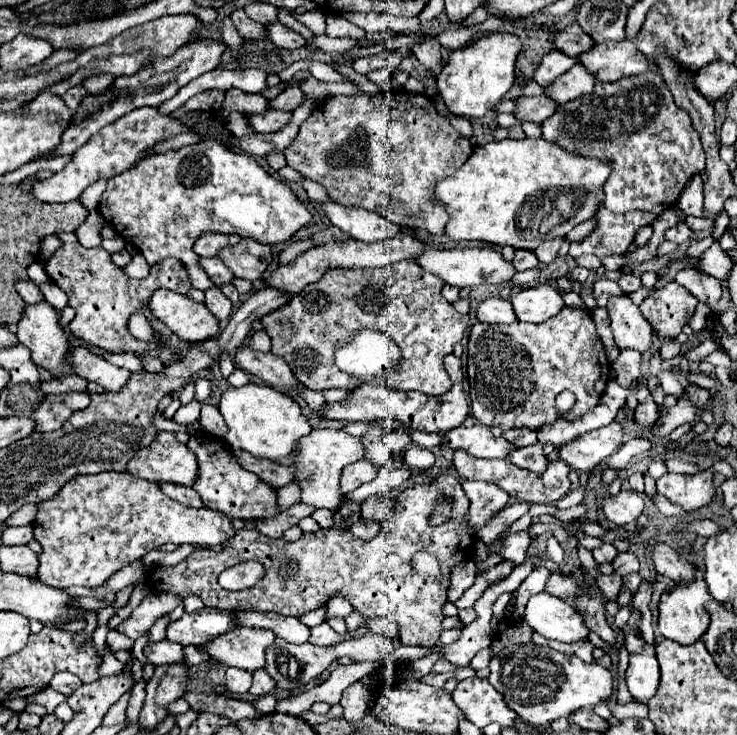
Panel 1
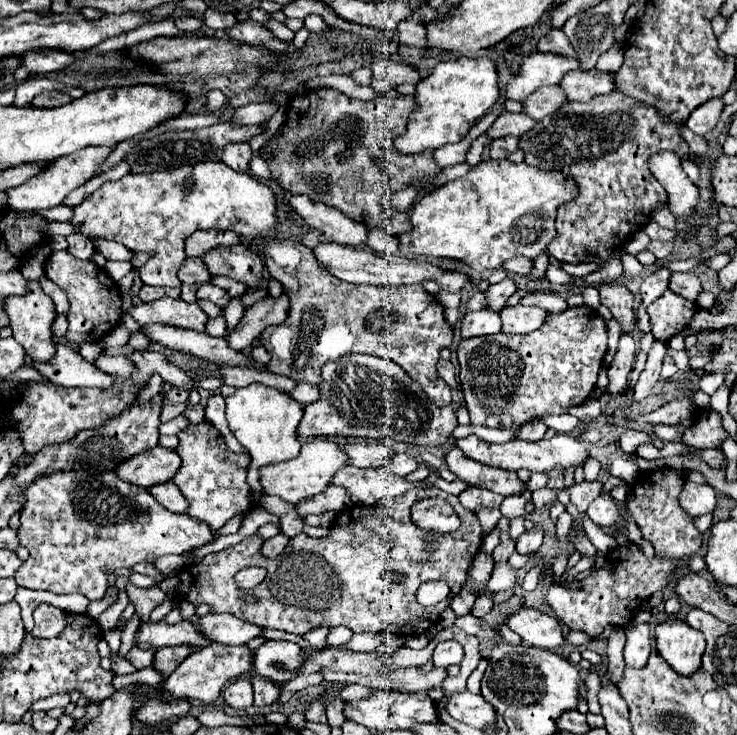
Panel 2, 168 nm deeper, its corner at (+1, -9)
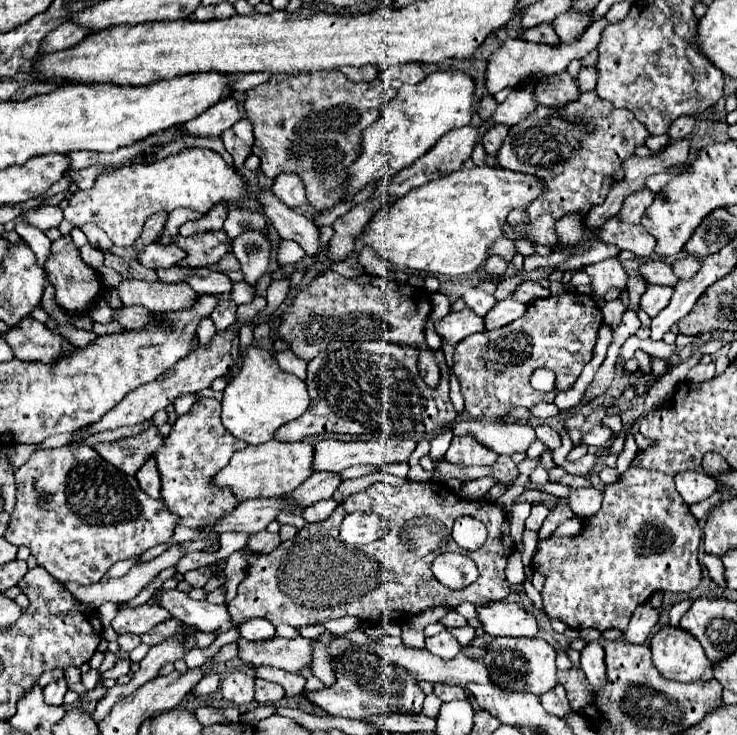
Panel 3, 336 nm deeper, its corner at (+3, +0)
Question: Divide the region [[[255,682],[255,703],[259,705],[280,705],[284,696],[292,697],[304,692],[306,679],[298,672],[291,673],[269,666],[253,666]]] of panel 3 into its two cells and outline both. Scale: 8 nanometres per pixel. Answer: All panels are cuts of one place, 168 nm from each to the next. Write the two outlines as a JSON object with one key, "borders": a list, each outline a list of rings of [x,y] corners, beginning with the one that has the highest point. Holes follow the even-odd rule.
{"borders":[[[[253,666],[255,678],[264,679],[271,683],[277,683],[285,689],[285,696],[292,697],[304,692],[306,679],[298,672],[291,673],[283,669],[275,669],[269,666]]],[[[257,679],[255,682],[255,703],[259,705],[280,705],[285,696],[285,689],[277,683]]]]}

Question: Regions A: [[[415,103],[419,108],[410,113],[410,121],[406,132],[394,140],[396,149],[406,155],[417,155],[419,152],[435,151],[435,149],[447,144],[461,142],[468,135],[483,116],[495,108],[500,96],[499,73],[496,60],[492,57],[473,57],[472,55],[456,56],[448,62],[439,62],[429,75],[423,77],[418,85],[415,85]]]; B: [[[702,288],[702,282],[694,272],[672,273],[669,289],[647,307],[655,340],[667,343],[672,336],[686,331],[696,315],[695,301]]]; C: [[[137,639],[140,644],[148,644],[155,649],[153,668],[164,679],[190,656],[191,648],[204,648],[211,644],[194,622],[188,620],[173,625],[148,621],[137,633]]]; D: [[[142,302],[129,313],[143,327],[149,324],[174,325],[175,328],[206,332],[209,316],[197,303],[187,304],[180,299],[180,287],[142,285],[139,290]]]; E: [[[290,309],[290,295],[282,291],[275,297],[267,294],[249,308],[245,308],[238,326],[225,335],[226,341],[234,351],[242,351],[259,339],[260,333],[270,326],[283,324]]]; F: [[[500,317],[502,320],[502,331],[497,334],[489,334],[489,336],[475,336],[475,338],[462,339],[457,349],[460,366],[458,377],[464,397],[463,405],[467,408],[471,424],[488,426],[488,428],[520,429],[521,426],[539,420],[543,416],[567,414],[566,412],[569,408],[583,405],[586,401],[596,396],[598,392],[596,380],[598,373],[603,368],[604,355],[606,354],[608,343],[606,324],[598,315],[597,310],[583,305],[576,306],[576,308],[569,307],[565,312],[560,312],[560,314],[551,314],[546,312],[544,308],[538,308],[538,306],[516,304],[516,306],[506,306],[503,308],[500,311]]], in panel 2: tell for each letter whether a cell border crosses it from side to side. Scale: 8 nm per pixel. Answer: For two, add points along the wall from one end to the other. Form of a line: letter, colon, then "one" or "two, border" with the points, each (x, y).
A: one
B: two, border (668, 289), (688, 300), (694, 301)
C: two, border (190, 648), (185, 644), (175, 644), (155, 649)
D: two, border (179, 299), (160, 296), (148, 302), (142, 301)
E: one
F: two, border (549, 313), (540, 327), (528, 333), (511, 334), (500, 331)

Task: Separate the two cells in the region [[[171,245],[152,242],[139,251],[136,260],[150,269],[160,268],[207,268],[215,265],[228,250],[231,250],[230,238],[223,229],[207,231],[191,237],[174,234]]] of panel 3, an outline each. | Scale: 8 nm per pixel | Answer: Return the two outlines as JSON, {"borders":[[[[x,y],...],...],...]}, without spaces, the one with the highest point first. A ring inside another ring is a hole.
{"borders":[[[[223,229],[191,237],[174,234],[170,243],[185,254],[179,264],[175,265],[178,268],[207,268],[221,261],[227,251],[232,249],[229,235]]],[[[152,242],[139,251],[136,260],[138,259],[138,262],[146,268],[160,270],[160,268],[169,268],[179,264],[184,256],[184,251],[179,247]]]]}

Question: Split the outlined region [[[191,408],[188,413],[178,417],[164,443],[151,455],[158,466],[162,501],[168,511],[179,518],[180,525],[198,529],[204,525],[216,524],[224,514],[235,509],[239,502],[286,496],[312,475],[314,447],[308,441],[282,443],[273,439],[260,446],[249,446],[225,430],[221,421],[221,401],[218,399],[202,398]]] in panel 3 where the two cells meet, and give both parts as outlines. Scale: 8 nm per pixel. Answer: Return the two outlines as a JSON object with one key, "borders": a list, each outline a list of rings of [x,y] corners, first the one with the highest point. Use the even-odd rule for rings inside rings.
{"borders":[[[[200,399],[185,415],[179,416],[171,427],[171,433],[156,449],[151,458],[156,460],[161,480],[160,496],[165,507],[179,518],[179,524],[187,528],[200,528],[216,524],[224,514],[238,505],[230,490],[212,486],[213,476],[228,465],[236,451],[246,448],[246,442],[236,439],[225,430],[221,421],[221,401]]],[[[271,440],[260,446],[249,446],[236,451],[224,469],[213,476],[212,486],[230,490],[236,501],[286,496],[304,483],[313,472],[314,447],[306,440],[282,443]]]]}

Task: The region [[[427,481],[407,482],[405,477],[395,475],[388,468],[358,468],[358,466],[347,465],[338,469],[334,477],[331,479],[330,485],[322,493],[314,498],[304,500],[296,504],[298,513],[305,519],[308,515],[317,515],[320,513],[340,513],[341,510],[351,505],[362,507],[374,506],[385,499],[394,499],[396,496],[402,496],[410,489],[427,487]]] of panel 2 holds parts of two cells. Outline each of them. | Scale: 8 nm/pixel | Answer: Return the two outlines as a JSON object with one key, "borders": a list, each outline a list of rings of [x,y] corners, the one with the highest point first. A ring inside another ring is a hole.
{"borders":[[[[347,465],[338,469],[331,483],[346,488],[353,505],[370,507],[385,499],[402,496],[410,489],[427,487],[427,481],[407,482],[388,468],[358,468]]],[[[330,483],[324,492],[318,493],[318,496],[314,498],[299,502],[296,508],[302,519],[305,519],[308,515],[326,512],[340,513],[351,505],[353,505],[351,495],[347,493],[346,488]]]]}

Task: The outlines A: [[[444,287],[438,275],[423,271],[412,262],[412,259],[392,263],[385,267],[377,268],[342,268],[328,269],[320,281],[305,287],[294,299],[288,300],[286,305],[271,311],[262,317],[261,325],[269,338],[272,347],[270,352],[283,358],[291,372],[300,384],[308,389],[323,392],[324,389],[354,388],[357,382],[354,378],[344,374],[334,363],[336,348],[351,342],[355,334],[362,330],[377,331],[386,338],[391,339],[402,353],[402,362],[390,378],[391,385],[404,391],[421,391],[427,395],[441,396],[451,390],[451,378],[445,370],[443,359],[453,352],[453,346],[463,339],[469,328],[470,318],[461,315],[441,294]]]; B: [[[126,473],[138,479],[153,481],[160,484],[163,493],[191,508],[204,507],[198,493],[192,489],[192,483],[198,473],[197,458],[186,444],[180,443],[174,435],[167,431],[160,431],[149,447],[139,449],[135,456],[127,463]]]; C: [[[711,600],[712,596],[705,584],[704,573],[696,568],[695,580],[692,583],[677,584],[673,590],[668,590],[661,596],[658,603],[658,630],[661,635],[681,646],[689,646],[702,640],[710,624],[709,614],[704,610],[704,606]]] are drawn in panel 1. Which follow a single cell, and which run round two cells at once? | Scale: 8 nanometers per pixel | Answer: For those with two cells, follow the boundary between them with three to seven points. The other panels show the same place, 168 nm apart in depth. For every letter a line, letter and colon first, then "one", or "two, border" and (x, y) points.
A: one
B: two, border (159, 483), (175, 482), (191, 487)
C: one

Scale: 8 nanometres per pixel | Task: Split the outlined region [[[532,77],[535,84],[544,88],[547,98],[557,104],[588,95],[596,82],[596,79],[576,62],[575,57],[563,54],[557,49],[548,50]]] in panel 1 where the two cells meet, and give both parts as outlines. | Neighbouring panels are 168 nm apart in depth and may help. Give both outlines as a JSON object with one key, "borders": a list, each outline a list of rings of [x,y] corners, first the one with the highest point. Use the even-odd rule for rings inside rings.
{"borders":[[[[557,49],[548,50],[533,73],[532,81],[543,88],[547,87],[552,80],[570,71],[575,64],[577,64],[575,57],[563,54]]],[[[577,63],[570,71],[555,78],[547,87],[544,87],[544,94],[557,104],[567,103],[580,96],[588,95],[595,86],[595,82],[596,79]]]]}

